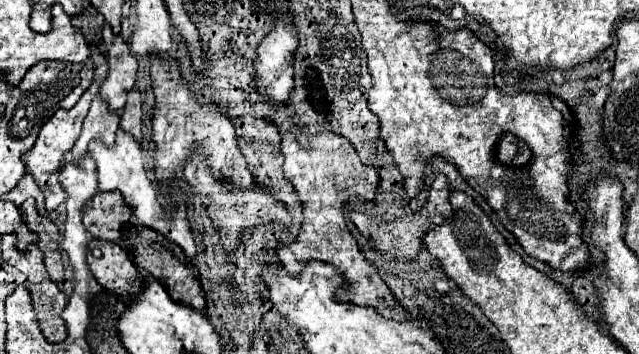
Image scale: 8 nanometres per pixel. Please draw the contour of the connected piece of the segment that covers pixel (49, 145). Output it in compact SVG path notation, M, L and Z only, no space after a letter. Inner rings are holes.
M99 62L99 64L97 64L97 68L95 68L95 82L87 88L87 92L81 96L81 100L79 100L71 110L57 110L57 112L49 118L49 122L41 128L41 132L39 132L39 136L37 136L37 142L35 142L33 150L31 150L31 154L27 154L27 158L25 158L25 162L27 162L27 172L33 174L33 178L37 180L37 184L41 186L41 190L45 192L45 206L47 206L47 210L55 210L59 204L63 204L63 202L67 200L67 192L65 192L65 188L63 188L61 182L59 182L59 170L63 168L67 154L71 152L73 144L77 142L77 138L79 138L79 134L81 134L81 126L83 126L85 116L87 116L87 110L89 110L91 100L99 94L99 88L101 88L101 84L103 84L103 80L105 80L105 78L103 78L105 74L101 74L101 72L105 72L107 68L105 68L103 64L107 66L107 62Z

